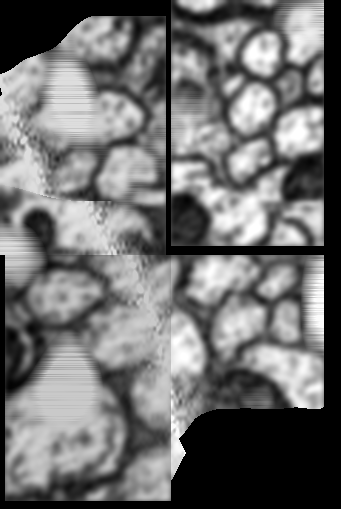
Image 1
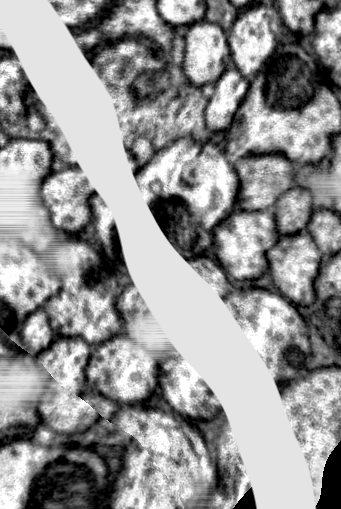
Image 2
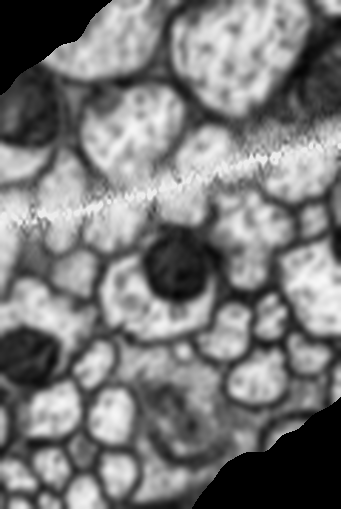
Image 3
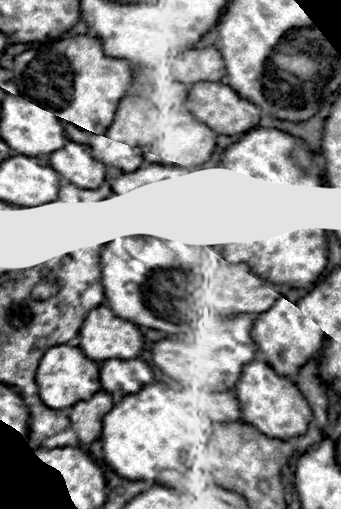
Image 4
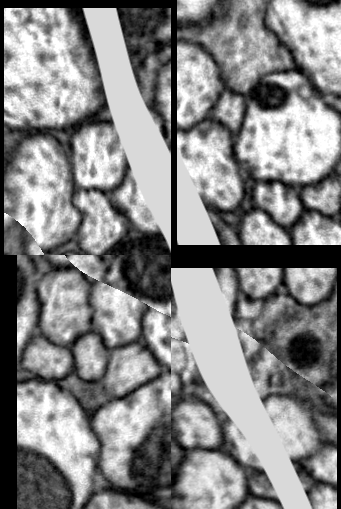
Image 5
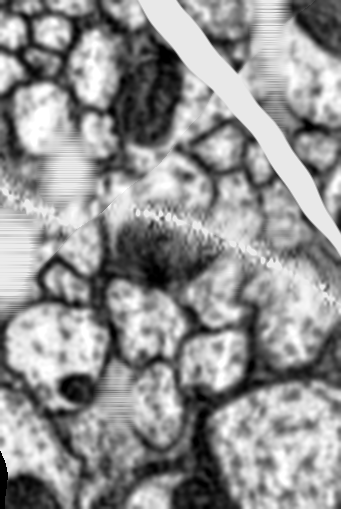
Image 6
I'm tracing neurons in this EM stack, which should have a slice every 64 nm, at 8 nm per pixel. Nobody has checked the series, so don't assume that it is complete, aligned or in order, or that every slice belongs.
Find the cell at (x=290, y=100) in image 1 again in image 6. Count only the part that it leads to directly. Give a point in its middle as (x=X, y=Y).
(x=45, y=64)

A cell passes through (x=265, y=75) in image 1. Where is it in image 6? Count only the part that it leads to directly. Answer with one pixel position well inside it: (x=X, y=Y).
(x=2, y=71)

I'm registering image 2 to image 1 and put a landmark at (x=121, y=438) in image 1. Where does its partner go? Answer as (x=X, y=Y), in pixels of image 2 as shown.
(x=199, y=442)

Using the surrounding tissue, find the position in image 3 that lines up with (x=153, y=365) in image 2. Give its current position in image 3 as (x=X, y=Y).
(x=177, y=148)

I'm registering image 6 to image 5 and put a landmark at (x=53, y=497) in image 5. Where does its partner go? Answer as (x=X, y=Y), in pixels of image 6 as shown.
(x=318, y=9)

